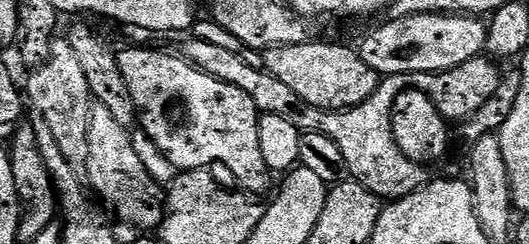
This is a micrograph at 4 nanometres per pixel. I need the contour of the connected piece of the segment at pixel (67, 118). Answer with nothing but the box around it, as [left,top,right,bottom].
[27,40,95,175]

